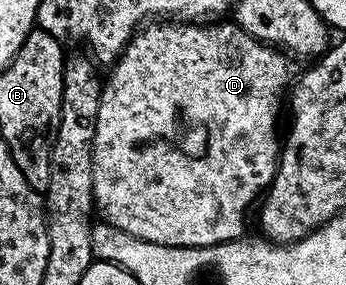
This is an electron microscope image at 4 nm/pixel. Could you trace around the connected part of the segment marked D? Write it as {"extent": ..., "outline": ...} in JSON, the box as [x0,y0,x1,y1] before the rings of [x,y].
{"extent":[93,20,293,246],"outline":[[[155,20],[142,28],[136,29],[135,35],[127,42],[127,47],[110,67],[111,75],[105,78],[101,86],[99,95],[99,111],[97,112],[97,124],[95,125],[95,147],[93,148],[93,192],[95,193],[95,205],[98,213],[109,223],[121,232],[129,232],[129,236],[137,236],[141,240],[149,240],[153,244],[162,246],[216,246],[222,242],[231,242],[235,238],[244,237],[247,230],[247,209],[251,205],[258,203],[271,189],[271,182],[275,179],[275,174],[279,171],[279,161],[281,159],[281,138],[279,142],[279,94],[286,95],[293,82],[291,74],[292,59],[284,51],[268,46],[266,42],[258,42],[252,34],[246,34],[240,26],[235,25],[231,20],[215,20],[210,24],[199,24],[194,26],[191,20]]]}

